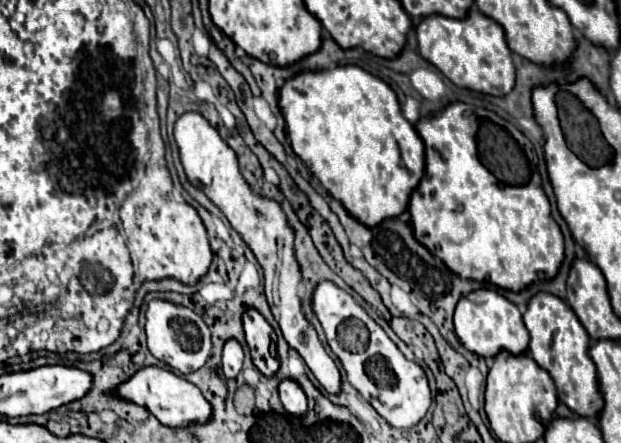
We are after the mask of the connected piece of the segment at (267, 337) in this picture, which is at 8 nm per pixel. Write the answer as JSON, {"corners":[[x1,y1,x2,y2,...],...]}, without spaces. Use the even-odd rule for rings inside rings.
{"corners":[[248,309,242,319,244,319,244,333,246,333,252,363,258,367,258,371,264,377,276,375,276,371,280,369,280,363,274,355,270,355,270,345,276,343,274,329,256,309]]}

